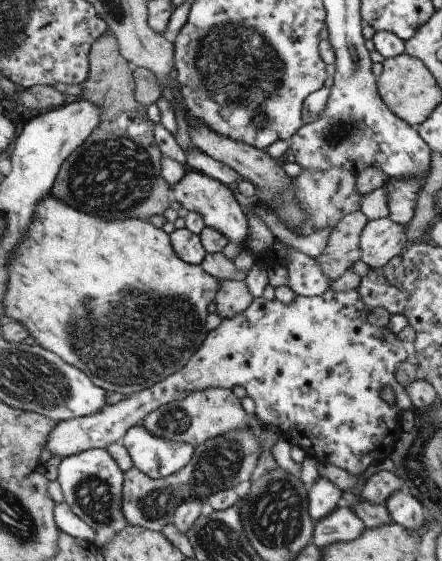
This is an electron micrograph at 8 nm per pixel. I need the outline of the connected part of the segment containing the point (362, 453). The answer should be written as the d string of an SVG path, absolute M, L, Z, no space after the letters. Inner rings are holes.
M329 289L325 294L314 297L297 295L297 300L293 300L293 304L281 304L276 298L269 301L261 297L254 298L253 304L248 306L247 310L244 310L241 314L237 314L235 318L222 320L220 325L207 335L207 340L203 342L203 346L197 351L197 354L194 354L193 358L179 370L179 372L172 374L167 380L155 384L153 388L147 388L147 390L143 392L136 392L127 398L127 400L123 400L123 402L103 408L103 412L97 412L97 414L93 416L84 416L60 422L55 426L54 432L51 432L50 440L47 442L47 446L45 446L45 451L51 454L53 458L64 459L81 454L87 450L107 448L107 446L111 446L113 442L121 443L130 428L140 424L142 420L145 420L152 412L155 412L159 406L171 404L171 402L175 400L183 400L183 398L187 398L191 393L203 392L203 390L207 390L207 388L233 388L233 386L239 385L242 386L246 390L246 394L254 400L254 404L256 405L255 414L265 427L277 427L278 432L283 438L286 438L292 445L300 447L307 454L311 454L322 464L333 464L333 466L339 466L339 468L347 470L349 474L359 476L359 474L363 474L369 466L383 462L386 458L391 458L397 443L402 439L402 434L405 432L401 424L401 414L414 409L414 403L411 400L411 396L407 394L407 389L397 380L397 368L399 368L401 362L412 359L412 348L406 345L397 334L391 332L389 328L385 326L373 326L373 324L367 320L369 312L370 308L366 305L366 301L362 299L359 290L335 292L335 290ZM385 386L390 387L395 395L395 402L393 402L392 405L387 404L387 402L381 398L381 389L385 388Z

